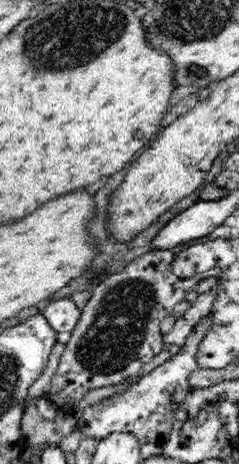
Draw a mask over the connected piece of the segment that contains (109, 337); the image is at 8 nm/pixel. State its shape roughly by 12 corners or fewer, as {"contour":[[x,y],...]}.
{"contour":[[154,248],[90,291],[45,397],[72,411],[164,349],[181,279]]}

